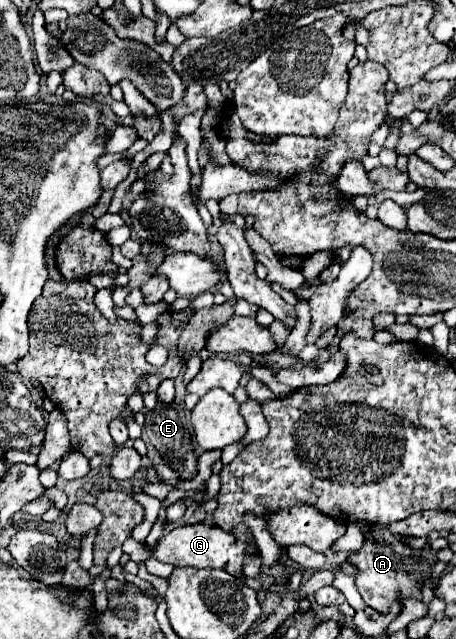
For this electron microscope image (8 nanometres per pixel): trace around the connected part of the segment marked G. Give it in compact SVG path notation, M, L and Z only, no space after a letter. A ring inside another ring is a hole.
M186 524L178 526L174 530L168 530L162 540L156 546L156 552L150 552L150 548L142 548L132 537L125 540L122 544L122 550L128 554L130 560L136 563L144 562L148 558L156 558L174 566L196 566L196 568L224 568L226 566L226 552L228 548L236 542L236 536L232 532L222 530L220 526L212 524Z

